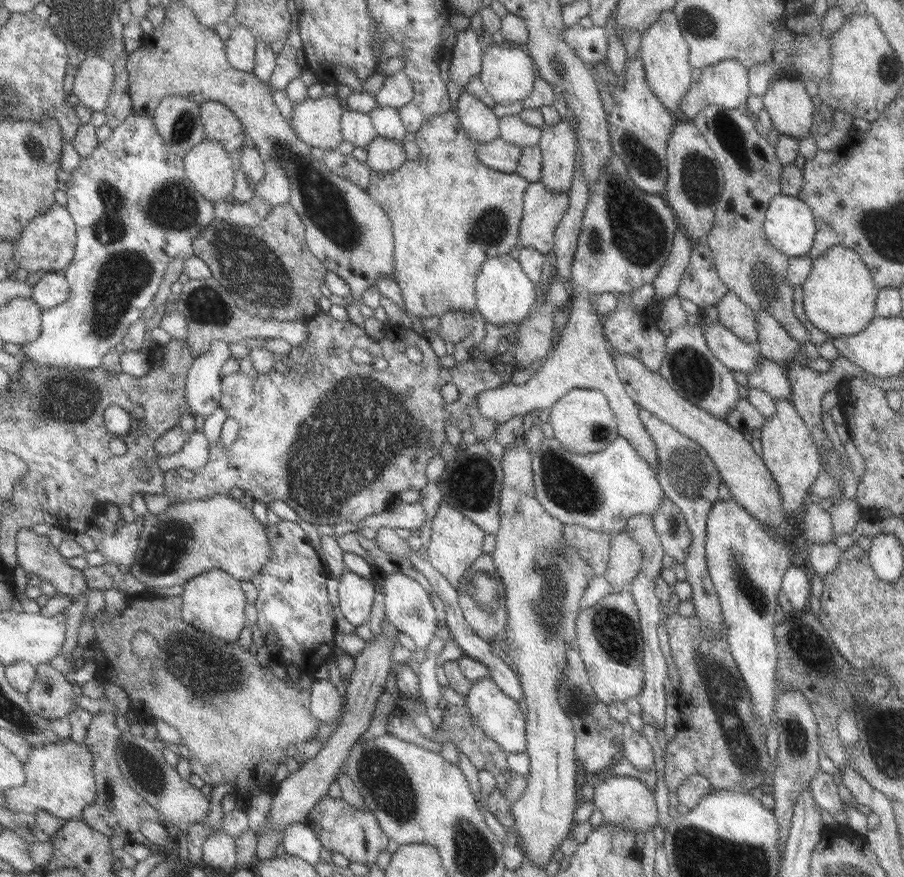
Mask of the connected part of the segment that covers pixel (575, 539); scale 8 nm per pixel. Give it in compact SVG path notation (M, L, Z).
M574 524L563 525L561 532L567 545L591 568L593 578L602 576L606 569L611 534L593 532Z

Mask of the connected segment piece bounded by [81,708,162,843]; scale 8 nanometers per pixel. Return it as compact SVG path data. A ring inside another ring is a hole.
M103 708L93 716L87 728L83 742L89 747L89 751L93 752L93 759L95 759L93 771L96 776L97 798L93 807L85 808L81 819L106 836L128 837L129 843L132 843L129 833L140 832L140 825L147 820L162 822L162 819L159 812L127 782L127 778L119 768L117 747L121 739L121 730L117 728L115 715L116 712L112 709Z

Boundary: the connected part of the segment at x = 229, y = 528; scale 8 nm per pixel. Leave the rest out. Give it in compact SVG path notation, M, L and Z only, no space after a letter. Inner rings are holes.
M213 496L207 500L170 503L159 514L145 514L141 543L130 573L149 590L186 585L191 579L221 569L237 580L251 581L273 554L267 524L263 525L241 500Z

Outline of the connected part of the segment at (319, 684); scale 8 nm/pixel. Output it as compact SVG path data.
M319 679L313 681L311 686L312 712L321 724L339 723L344 711L344 700L337 690L337 686L330 679Z

